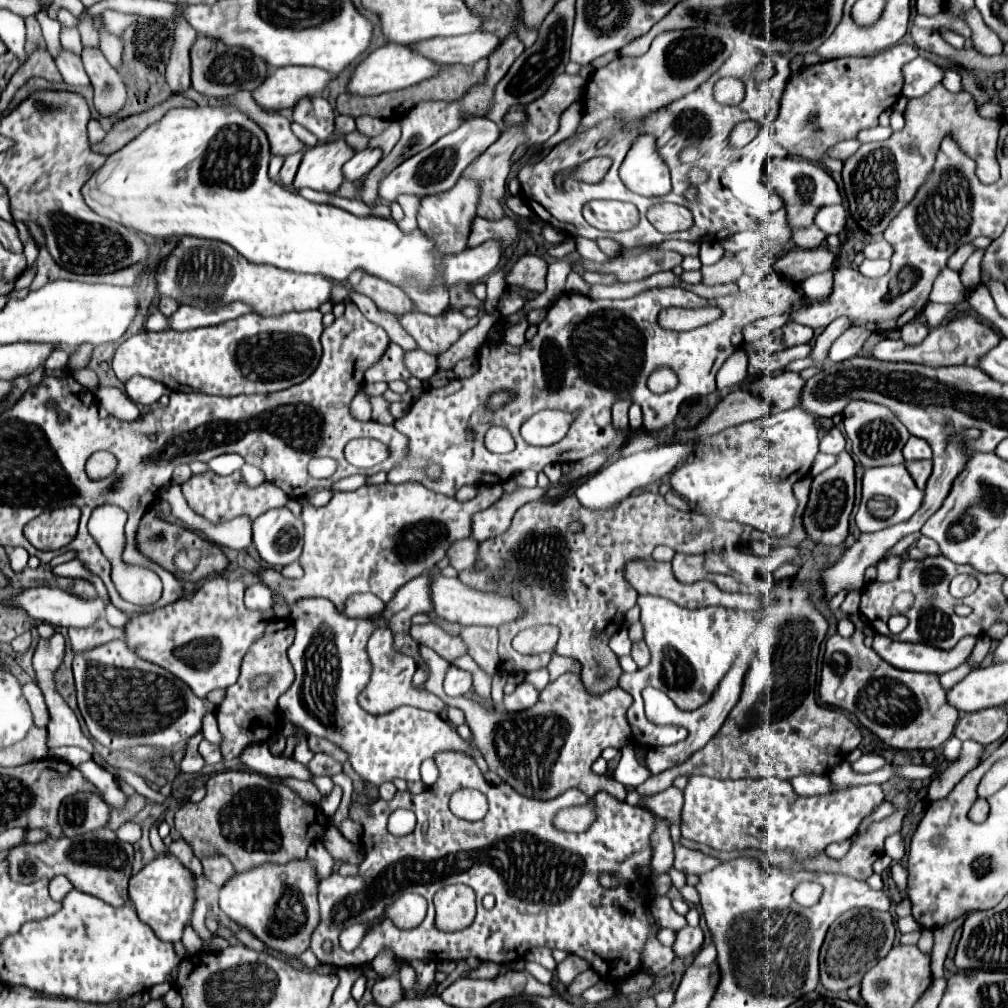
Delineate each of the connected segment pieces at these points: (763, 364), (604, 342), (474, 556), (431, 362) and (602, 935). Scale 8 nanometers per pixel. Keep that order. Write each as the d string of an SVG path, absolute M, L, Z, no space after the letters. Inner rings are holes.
M800 345L800 347L792 347L790 351L778 351L776 355L768 355L768 351L760 351L756 355L750 355L750 363L748 363L748 375L750 377L760 377L762 373L774 373L774 371L784 371L784 367L790 361L796 359L804 359L808 357L812 351L812 347Z
M768 273L768 277L756 285L756 297L748 295L748 293L738 293L738 295L726 295L726 297L706 301L706 299L702 299L686 289L680 289L680 287L654 287L654 289L646 289L646 291L642 291L630 299L622 299L622 301L608 301L608 299L596 301L596 299L590 299L590 297L578 295L578 293L562 293L548 307L548 313L546 313L544 321L538 325L538 333L532 341L528 341L524 347L518 347L518 349L506 345L502 339L486 341L478 353L480 369L476 375L472 375L468 379L454 379L442 389L426 391L412 405L408 415L394 421L394 427L408 437L408 453L410 455L404 463L400 463L392 469L392 481L394 483L418 481L436 493L456 495L456 491L464 485L504 483L508 477L520 473L520 471L526 471L526 469L542 471L548 463L564 461L564 457L568 453L570 453L570 463L578 463L584 457L590 457L598 451L608 451L610 455L614 455L614 451L620 448L630 434L629 430L628 433L616 430L612 424L611 409L614 401L630 397L634 403L638 403L644 413L644 429L648 429L648 431L658 431L658 429L670 427L680 411L680 405L686 399L696 397L696 395L710 395L716 391L716 373L722 367L722 363L734 351L738 351L742 347L744 327L762 319L762 317L790 311L800 297L802 297L800 289L788 287L788 283L784 283L782 279L776 279L776 275L772 275L772 273ZM708 303L718 305L722 309L722 317L710 325L676 333L676 331L662 329L656 321L660 309L664 309L664 307L704 307ZM658 365L668 365L676 371L680 383L674 391L668 391L662 395L654 395L652 391L648 391L646 379ZM500 387L508 387L510 391L516 391L516 399L508 407L504 407L504 411L496 411L496 415L484 415L484 405L482 405L484 399L488 399L488 395L492 391L500 391ZM544 409L560 409L566 413L580 409L582 413L572 421L566 437L560 443L554 443L550 447L528 445L520 437L520 425L530 415L534 415L536 411L544 411ZM492 425L500 425L500 427L510 429L510 433L516 441L516 449L508 455L508 461L500 459L498 455L492 455L484 447L484 435ZM429 463L438 465L442 469L442 475L438 479L432 479L426 475L426 464Z
M464 539L464 543L458 543L452 551L448 551L448 557L456 571L474 569L478 563L478 543L474 539Z
M422 349L408 351L406 353L406 363L408 363L408 371L412 371L412 375L416 379L420 379L422 383L426 383L438 371L436 355L428 355Z
M440 755L440 759L436 759L436 765L438 765L438 769L440 769L440 779L438 779L432 787L426 787L420 795L414 795L414 793L396 793L396 797L394 797L392 801L382 801L382 799L378 799L378 801L374 801L372 805L356 805L356 803L352 803L352 807L350 807L350 819L360 821L362 827L364 827L364 833L362 833L364 859L362 859L362 863L358 865L358 875L344 877L344 875L340 875L338 871L334 871L328 879L322 879L322 881L320 881L318 899L320 899L320 915L322 915L322 919L320 919L320 925L316 927L316 931L314 931L314 935L312 935L312 943L310 943L310 949L314 951L314 955L318 957L318 961L324 963L324 965L332 965L332 967L360 967L360 965L364 965L366 961L372 961L382 947L392 947L394 955L396 955L400 961L410 961L410 959L432 959L432 961L446 961L446 959L450 959L450 961L460 961L460 959L476 957L478 961L510 963L510 961L514 961L514 959L522 959L528 949L540 945L540 947L548 947L548 949L562 949L562 951L566 951L566 953L570 953L570 955L578 955L578 957L586 959L586 961L590 963L590 967L592 967L604 981L610 981L610 983L618 981L618 979L608 977L608 973L610 973L612 969L616 969L618 973L624 973L622 977L632 977L632 975L636 975L636 973L642 969L642 963L644 963L644 947L646 947L646 941L650 939L650 933L652 933L652 923L650 923L650 917L648 917L648 913L650 913L650 903L648 903L648 877L646 877L646 871L648 871L650 861L652 861L652 833L656 831L656 825L658 825L660 817L654 815L652 811L644 809L644 807L632 807L632 805L628 805L626 801L620 801L620 799L616 799L614 795L610 795L610 793L606 793L606 791L598 791L598 793L592 797L592 801L596 803L596 809L598 809L598 819L596 819L594 827L588 829L588 831L584 831L584 833L560 833L560 831L556 831L556 829L552 827L552 817L556 815L558 809L590 803L590 797L588 797L584 791L572 787L572 789L564 791L562 795L554 797L554 799L540 801L540 799L530 799L530 797L526 797L526 795L520 795L518 791L512 791L512 787L510 787L508 783L490 785L490 783L484 779L484 775L480 773L480 769L478 769L478 765L474 763L474 759L468 759L468 755ZM458 789L478 789L478 791L482 791L482 793L486 795L486 799L488 799L488 813L486 813L484 819L480 819L480 821L464 821L464 819L456 817L456 815L450 811L450 807L448 807L450 795L452 795L454 791L458 791ZM398 807L414 811L414 815L416 815L416 819L418 819L416 829L414 829L410 835L404 835L404 837L392 835L392 833L388 831L388 827L386 827L390 813L392 813L394 809L398 809ZM368 811L372 813L372 817L366 815ZM604 873L612 875L612 877L618 881L618 885L612 887L612 889L606 889L606 887L598 885L598 879L600 879ZM452 883L464 883L464 885L470 885L470 887L474 889L478 913L476 913L476 919L472 921L470 927L466 927L466 929L462 929L462 931L446 933L446 931L436 929L436 925L434 925L434 905L432 905L432 897L434 897L434 893L436 893L438 889L442 889L442 887L446 887L446 885L452 885ZM408 891L418 893L418 895L422 895L422 897L428 901L428 913L426 913L424 921L422 921L418 927L414 927L414 929L398 929L398 927L386 917L386 909L388 909L402 893L408 893ZM486 893L492 893L492 895L496 897L496 905L494 905L494 909L490 909L490 911L486 911L486 909L482 907L482 897L484 897ZM376 917L380 917L382 923L364 935L364 941L356 947L356 951L346 953L346 951L340 947L340 943L338 943L340 931L346 929L348 925L352 925L354 921L370 921L370 919L376 919ZM326 939L332 941L332 951L324 951L324 949L322 949L322 943L324 943ZM616 961L622 961L624 965L620 967Z

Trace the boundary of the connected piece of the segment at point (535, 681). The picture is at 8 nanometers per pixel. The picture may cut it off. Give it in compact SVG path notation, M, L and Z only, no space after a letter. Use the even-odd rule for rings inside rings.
M546 667L538 669L538 671L530 671L530 675L526 675L526 681L532 683L532 685L536 685L538 691L542 691L548 685L548 681L550 681L550 673L548 673Z

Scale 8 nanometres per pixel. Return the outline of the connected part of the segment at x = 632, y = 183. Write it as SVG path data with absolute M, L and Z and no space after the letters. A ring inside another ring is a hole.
M638 135L624 159L622 181L628 189L640 195L664 195L670 191L668 165L656 155L656 137Z

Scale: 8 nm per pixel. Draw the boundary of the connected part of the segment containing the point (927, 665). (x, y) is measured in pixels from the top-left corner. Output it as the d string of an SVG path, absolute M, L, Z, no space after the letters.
M874 635L874 651L896 669L924 671L924 673L946 673L956 669L968 659L976 645L976 639L960 639L952 651L940 651L926 643L902 643L886 635Z

